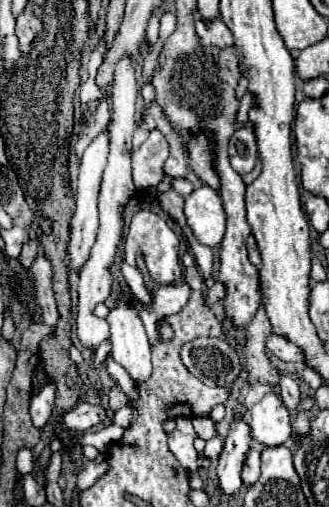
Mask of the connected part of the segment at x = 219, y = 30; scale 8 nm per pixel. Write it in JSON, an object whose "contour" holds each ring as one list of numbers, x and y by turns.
{"contour":[[219,17,213,23,197,21,197,35,199,35,201,43,209,43,209,45,229,47,229,45,235,43,235,37,231,35,231,29]]}

